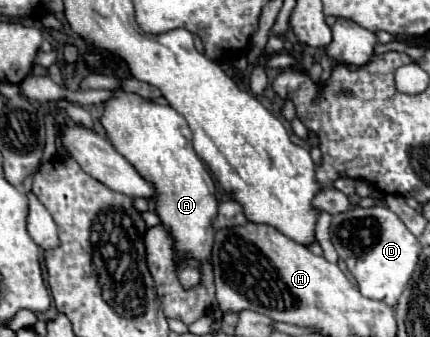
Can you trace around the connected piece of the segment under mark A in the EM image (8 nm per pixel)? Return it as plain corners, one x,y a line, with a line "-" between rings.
122,88
112,90
112,98
104,102
104,114
100,118
114,148
156,188
156,212
164,226
170,228
176,250
182,258
182,270
178,272
182,286
190,288
200,282
198,266
210,258
214,244
212,220
218,212
214,194
214,180
204,168
204,162
192,148
192,132
172,106
156,104
134,92

